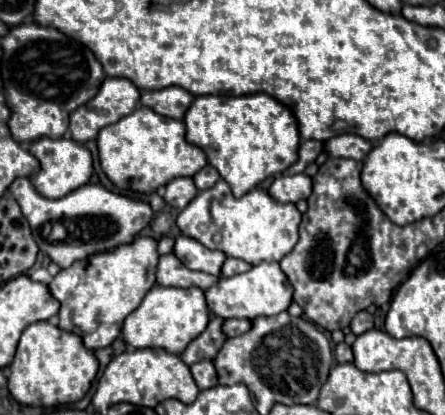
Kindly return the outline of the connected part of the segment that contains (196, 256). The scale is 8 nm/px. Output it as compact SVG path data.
M188 236L176 238L174 254L182 260L182 264L186 268L202 270L202 272L214 274L214 276L220 276L222 264L226 260L226 254L222 254L220 250L208 250L198 240L188 238Z

